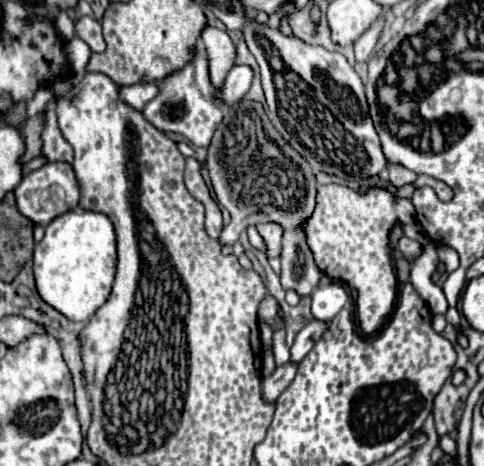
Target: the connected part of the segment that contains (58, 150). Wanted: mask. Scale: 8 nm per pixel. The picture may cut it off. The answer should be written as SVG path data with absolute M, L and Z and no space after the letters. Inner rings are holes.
M50 99L42 111L44 115L44 131L42 131L42 151L40 155L46 157L50 163L52 161L64 161L70 163L74 161L74 153L60 133L58 121L56 121L56 99Z

